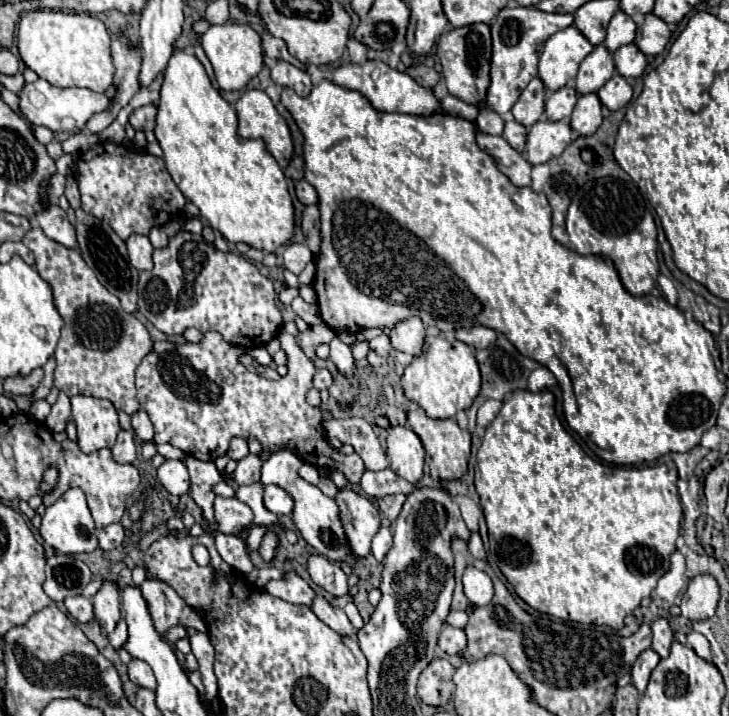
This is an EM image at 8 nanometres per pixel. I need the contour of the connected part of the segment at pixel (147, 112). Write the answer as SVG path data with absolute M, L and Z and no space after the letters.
M147 104L137 108L131 116L129 116L129 124L135 130L153 130L155 128L155 118L157 118L157 104Z

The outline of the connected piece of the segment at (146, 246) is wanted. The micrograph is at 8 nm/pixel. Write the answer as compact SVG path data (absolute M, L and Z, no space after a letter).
M131 236L127 240L127 250L129 250L129 260L137 270L153 268L153 260L151 260L153 246L147 236Z

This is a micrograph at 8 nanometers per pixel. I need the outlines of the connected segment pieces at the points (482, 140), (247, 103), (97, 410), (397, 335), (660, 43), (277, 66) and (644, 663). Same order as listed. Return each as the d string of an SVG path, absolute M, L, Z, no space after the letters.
M477 134L477 144L485 150L497 164L497 168L515 184L515 186L529 186L531 184L531 164L509 146L509 142L501 136Z
M247 90L237 100L235 110L239 118L239 136L263 140L267 152L277 160L277 164L287 168L293 156L293 142L289 126L277 112L271 98L261 90Z
M73 396L71 406L81 452L91 454L101 448L113 448L113 440L121 430L115 406L109 400L89 396Z
M411 316L411 318L397 322L391 328L389 338L391 338L393 348L417 356L417 352L421 352L421 348L423 348L423 338L425 338L425 328L423 328L421 318Z
M649 12L645 16L645 24L637 28L635 44L647 56L657 56L657 54L661 54L665 50L665 46L669 44L669 40L671 40L669 26L659 16L655 16L653 12Z
M277 60L273 66L271 66L271 78L275 84L281 84L281 86L289 86L293 88L299 96L309 96L313 84L311 84L311 78L305 70L285 62L285 60Z
M647 648L645 652L641 652L639 658L635 660L635 664L631 668L631 678L633 678L633 684L637 686L639 692L645 692L649 676L651 676L653 668L659 664L659 660L661 658L659 658L659 654L653 648Z

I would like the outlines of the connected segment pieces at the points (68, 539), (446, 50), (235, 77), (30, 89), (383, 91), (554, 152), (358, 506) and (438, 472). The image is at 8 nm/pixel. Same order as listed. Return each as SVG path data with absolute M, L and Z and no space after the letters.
M69 488L55 504L47 506L39 532L45 544L53 546L61 554L93 552L97 548L97 530L95 530L95 522L85 500L85 492L81 488Z
M471 24L447 30L437 44L437 56L441 58L449 94L465 102L479 102L481 98L485 98L489 86L489 60L491 60L491 30L487 24Z
M223 24L223 26L209 26L205 34L201 34L201 48L205 50L217 84L225 92L237 92L247 86L251 78L255 78L263 68L263 42L257 30L249 24Z
M37 80L33 84L25 84L23 92L19 94L19 106L27 120L31 120L37 126L45 126L53 132L61 130L71 130L71 132L81 132L87 124L87 120L109 108L111 98L103 92L93 92L89 88L57 88L51 86L47 80Z
M367 60L363 66L359 66L359 64L339 66L333 72L331 80L339 86L349 88L349 90L359 90L363 96L367 96L371 100L371 104L377 110L383 110L383 112L401 112L401 114L417 114L417 116L431 116L435 112L443 112L441 102L435 96L433 88L425 88L425 86L417 84L405 72L397 72L383 62Z
M539 120L529 128L527 134L527 160L531 164L543 164L551 158L561 156L561 152L571 144L573 130L565 120Z
M339 490L335 502L341 510L341 522L345 526L347 540L357 558L365 558L371 552L371 538L379 530L381 514L371 500L355 490Z
M417 408L407 414L407 422L425 446L431 474L435 474L441 480L451 480L451 478L461 478L467 472L467 460L469 460L469 452L471 452L471 434L467 430L459 428L455 418L433 420L425 414L423 408Z

